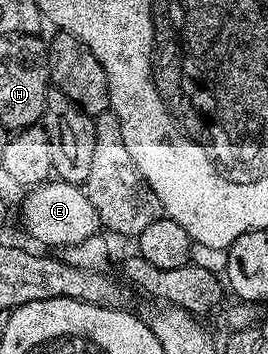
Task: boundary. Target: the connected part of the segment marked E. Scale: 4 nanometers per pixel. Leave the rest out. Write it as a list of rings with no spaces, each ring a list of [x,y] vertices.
[[[46,181],[37,187],[28,188],[24,195],[25,200],[21,203],[21,223],[35,242],[45,246],[42,248],[64,249],[79,245],[79,241],[87,241],[87,237],[98,234],[95,207],[91,205],[91,201],[87,201],[84,190],[78,184]]]

